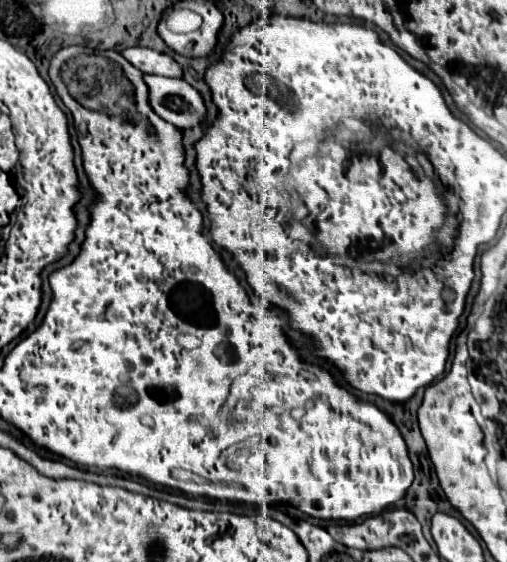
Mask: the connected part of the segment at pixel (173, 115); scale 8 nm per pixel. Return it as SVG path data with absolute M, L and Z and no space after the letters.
M144 74L152 110L176 128L194 128L206 116L202 96L182 78Z

